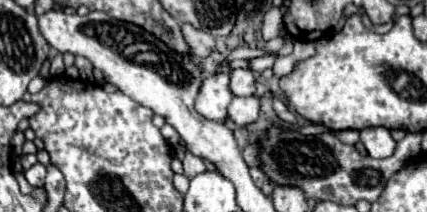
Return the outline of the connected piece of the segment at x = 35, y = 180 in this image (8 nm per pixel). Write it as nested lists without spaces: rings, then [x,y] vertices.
[[[40,162],[34,164],[30,170],[26,170],[26,180],[28,180],[30,186],[34,186],[34,188],[42,188],[44,178],[46,178],[46,168],[44,168]]]

